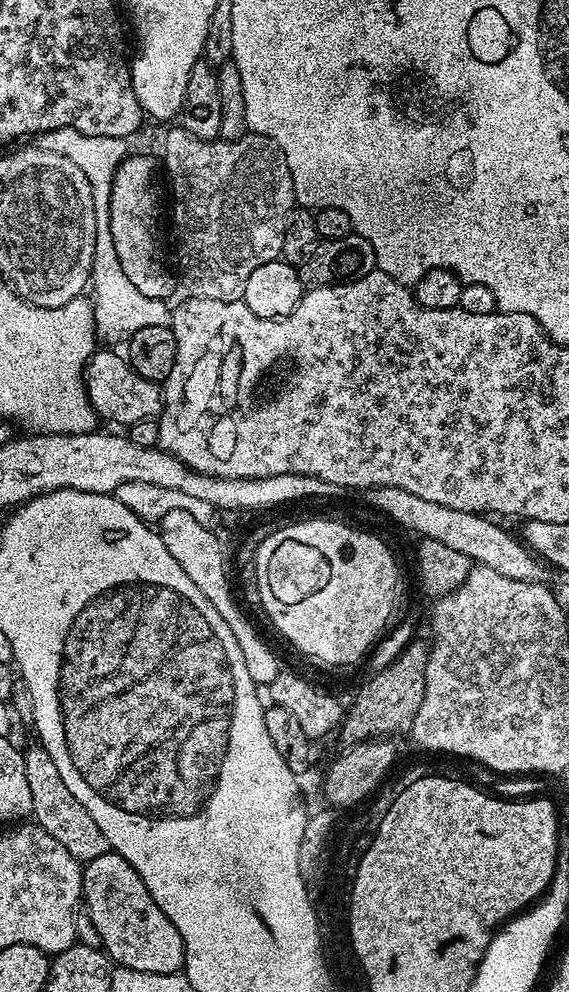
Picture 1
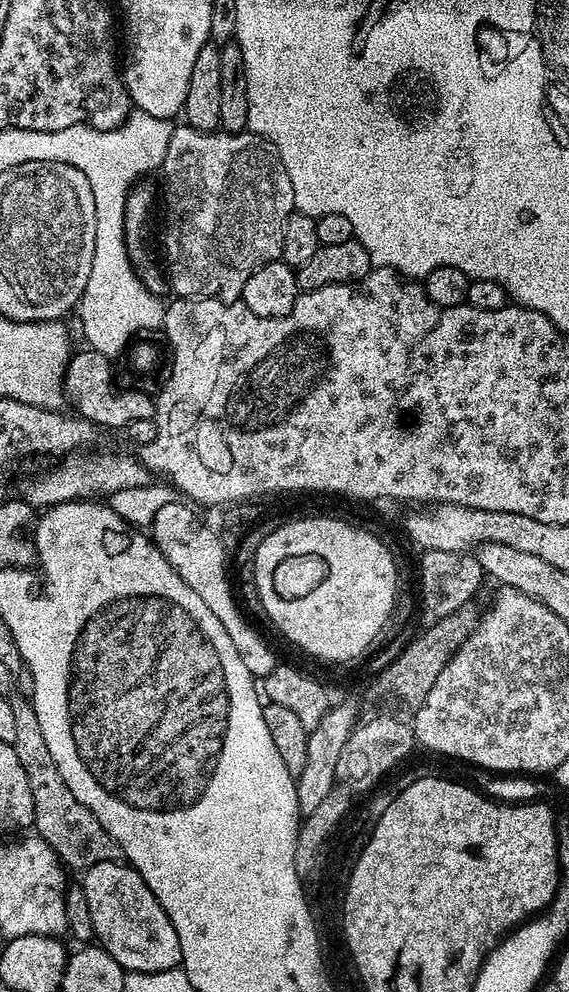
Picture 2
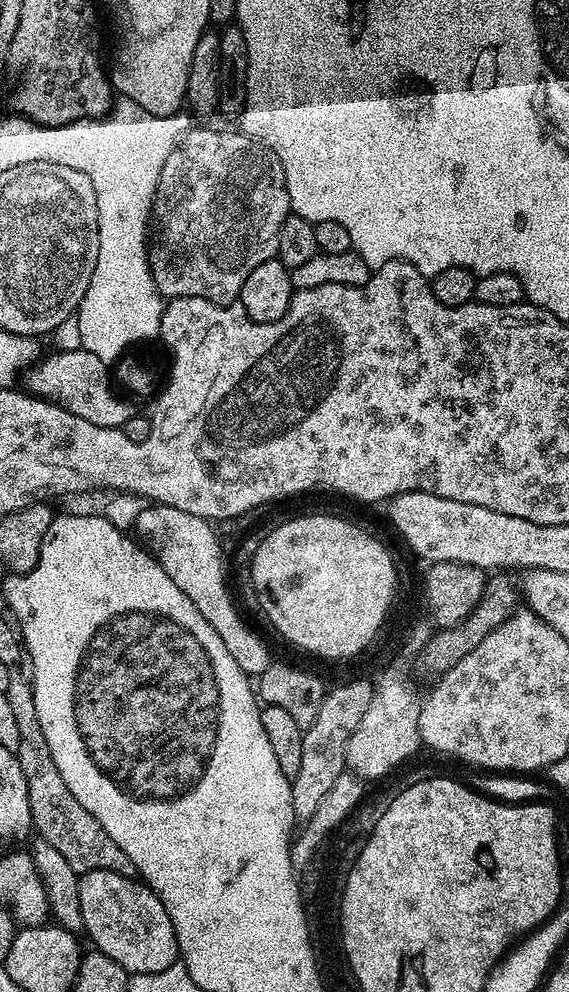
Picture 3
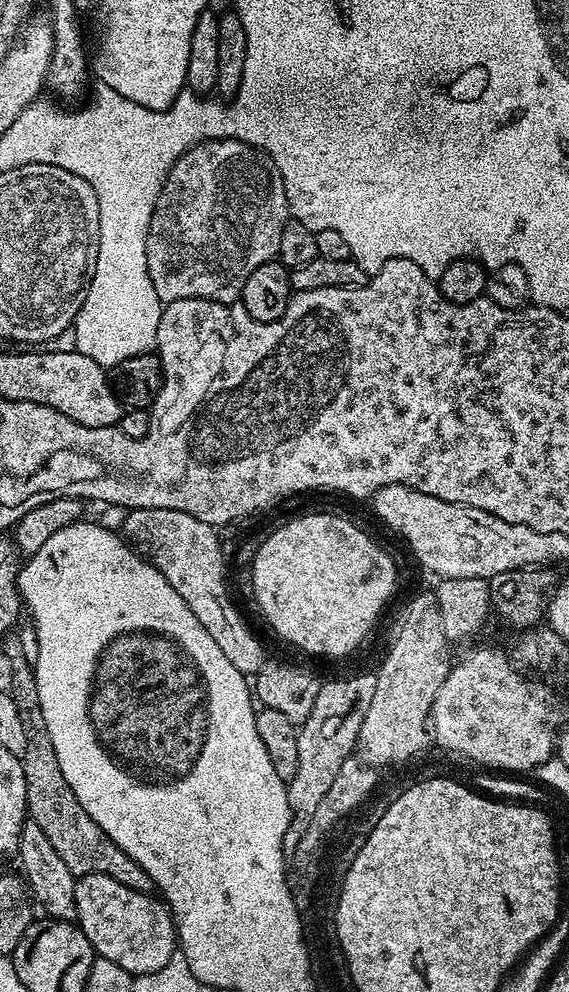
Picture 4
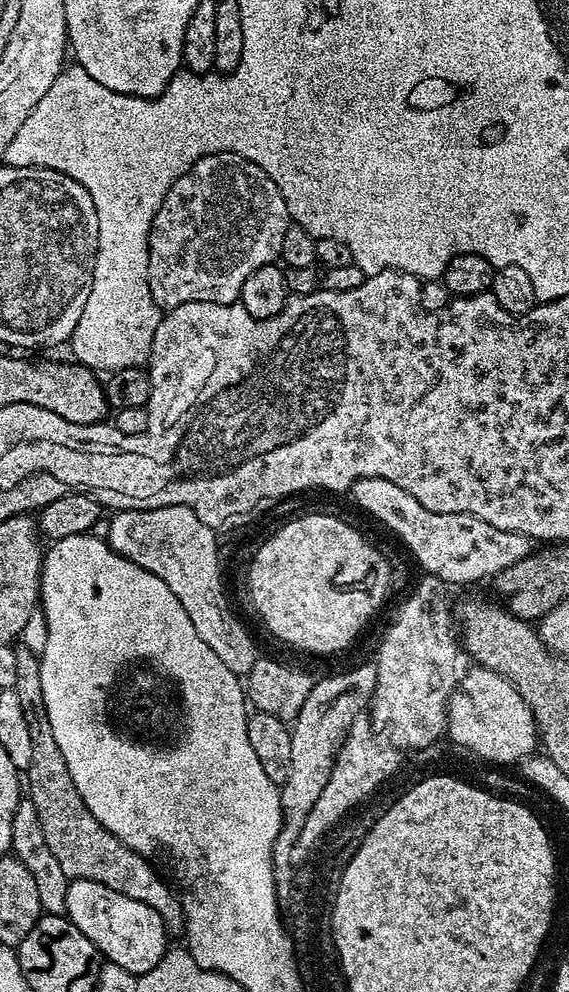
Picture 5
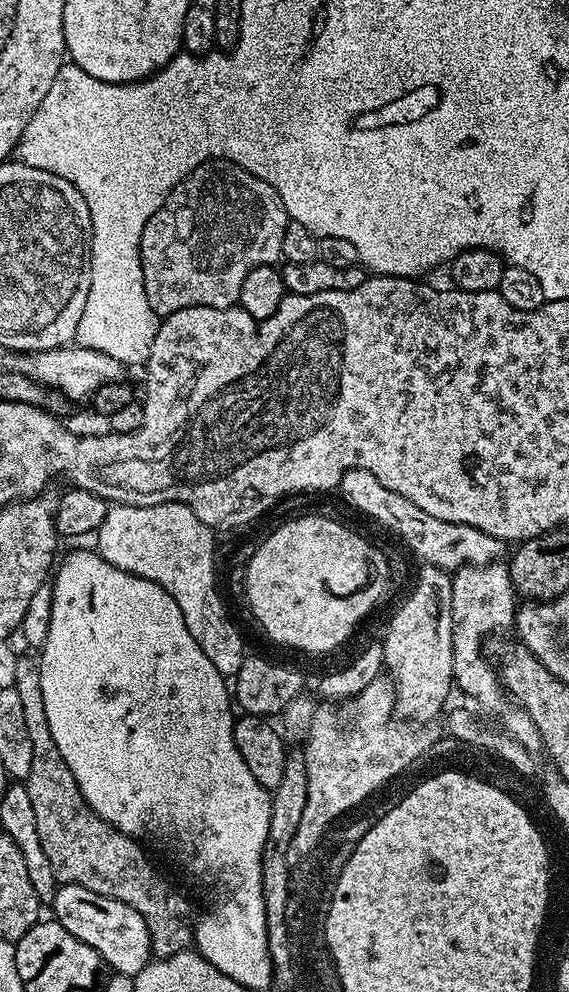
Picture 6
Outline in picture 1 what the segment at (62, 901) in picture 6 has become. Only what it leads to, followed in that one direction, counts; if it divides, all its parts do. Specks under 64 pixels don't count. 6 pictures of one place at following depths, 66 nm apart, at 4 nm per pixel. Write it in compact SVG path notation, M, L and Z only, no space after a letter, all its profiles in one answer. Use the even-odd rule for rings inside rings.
M109 850L106 854L87 861L82 871L82 904L101 935L103 951L121 968L154 974L179 973L184 967L182 934L178 934L174 922L170 922L154 898L150 898L146 882L142 882L138 870L134 870L126 858Z

